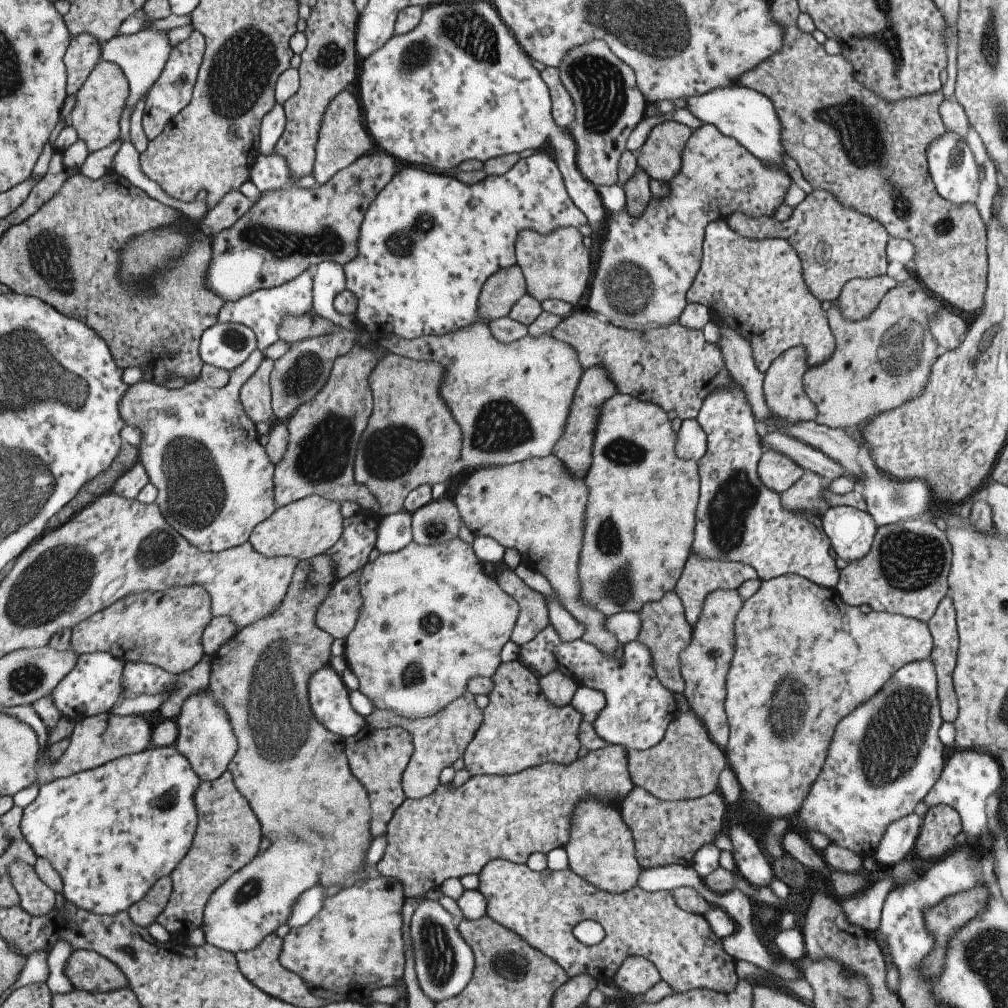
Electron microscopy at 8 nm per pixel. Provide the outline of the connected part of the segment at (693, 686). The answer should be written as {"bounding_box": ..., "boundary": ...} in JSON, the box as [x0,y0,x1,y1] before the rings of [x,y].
{"bounding_box":[680,590,743,751],"boundary":[[[717,590],[704,601],[698,622],[693,626],[691,640],[680,653],[681,675],[685,682],[683,695],[690,710],[701,720],[708,736],[724,751],[729,739],[729,720],[724,712],[725,682],[735,647],[735,618],[743,605],[737,590]]]}

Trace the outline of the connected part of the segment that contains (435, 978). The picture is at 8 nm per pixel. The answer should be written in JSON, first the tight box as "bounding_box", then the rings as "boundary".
{"bounding_box":[410,899,475,1002],"boundary":[[[424,899],[414,910],[410,923],[415,973],[422,992],[434,1002],[458,996],[472,980],[475,954],[462,938],[458,920],[438,901]]]}

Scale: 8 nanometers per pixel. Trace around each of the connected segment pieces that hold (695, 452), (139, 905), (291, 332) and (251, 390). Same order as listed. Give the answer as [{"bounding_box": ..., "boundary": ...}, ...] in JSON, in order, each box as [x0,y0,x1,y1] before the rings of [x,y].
[{"bounding_box":[675,419,707,460],"boundary":[[[696,419],[682,421],[675,444],[675,455],[684,460],[700,460],[707,449],[705,430]]]},{"bounding_box":[126,875,173,927],"boundary":[[[170,875],[158,879],[142,900],[127,908],[126,912],[133,923],[141,927],[149,927],[166,908],[172,889],[173,882]]]},{"bounding_box":[277,306,336,345],"boundary":[[[312,306],[304,316],[288,315],[277,330],[279,338],[293,345],[304,339],[321,337],[334,332],[336,325],[326,317],[322,318]]]},{"bounding_box":[239,358,274,427],"boundary":[[[264,358],[256,372],[246,380],[239,392],[246,414],[259,427],[268,420],[274,420],[271,386],[269,385],[273,368],[274,361]]]}]

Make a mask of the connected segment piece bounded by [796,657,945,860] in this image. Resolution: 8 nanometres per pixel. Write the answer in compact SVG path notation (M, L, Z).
M932 657L927 658L925 661L914 661L913 663L904 665L898 672L895 672L894 676L890 678L890 682L888 682L872 700L868 700L866 704L862 704L860 708L856 708L850 716L846 716L846 718L840 720L840 724L837 724L834 734L832 735L825 763L818 773L817 779L814 780L813 785L810 787L801 807L798 812L796 812L804 828L826 835L831 840L831 843L838 845L840 848L859 853L863 860L865 858L874 857L874 851L878 848L878 844L880 844L880 840L882 840L887 826L914 813L916 804L922 801L926 794L930 792L930 789L934 786L934 783L938 780L944 768L945 746L942 744L940 738L938 738L938 729L941 727L943 720L941 719L937 690L937 674Z

